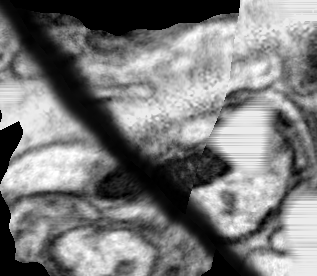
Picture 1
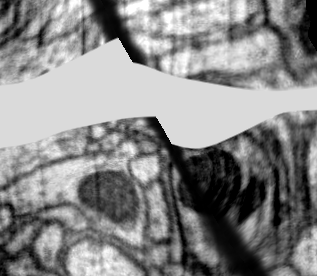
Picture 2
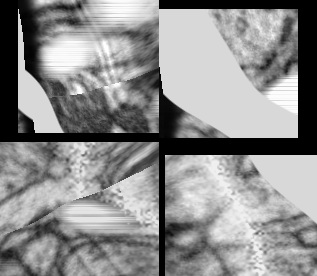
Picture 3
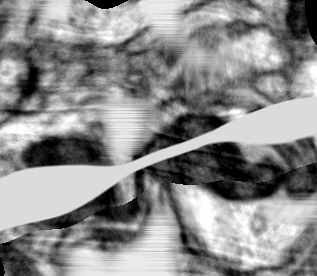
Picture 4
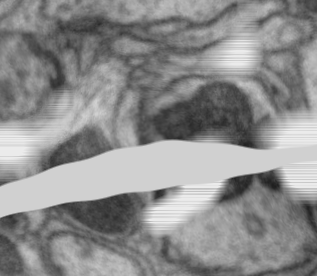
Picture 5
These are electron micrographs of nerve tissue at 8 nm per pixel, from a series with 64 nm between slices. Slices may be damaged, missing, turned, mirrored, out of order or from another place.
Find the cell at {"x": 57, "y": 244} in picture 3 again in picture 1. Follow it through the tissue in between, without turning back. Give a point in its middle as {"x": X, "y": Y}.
{"x": 30, "y": 243}

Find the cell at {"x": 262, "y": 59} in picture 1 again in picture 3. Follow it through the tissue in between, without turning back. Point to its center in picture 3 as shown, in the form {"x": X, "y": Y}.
{"x": 110, "y": 51}

